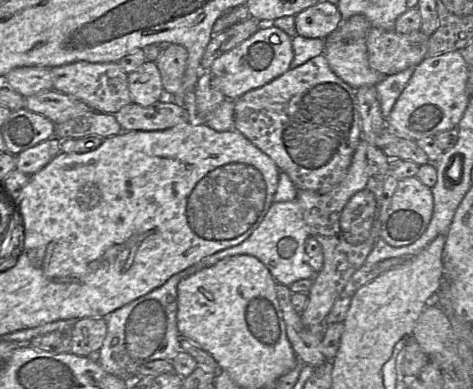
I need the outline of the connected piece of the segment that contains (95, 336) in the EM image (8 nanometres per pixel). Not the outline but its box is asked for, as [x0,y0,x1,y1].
[71,318,107,357]

